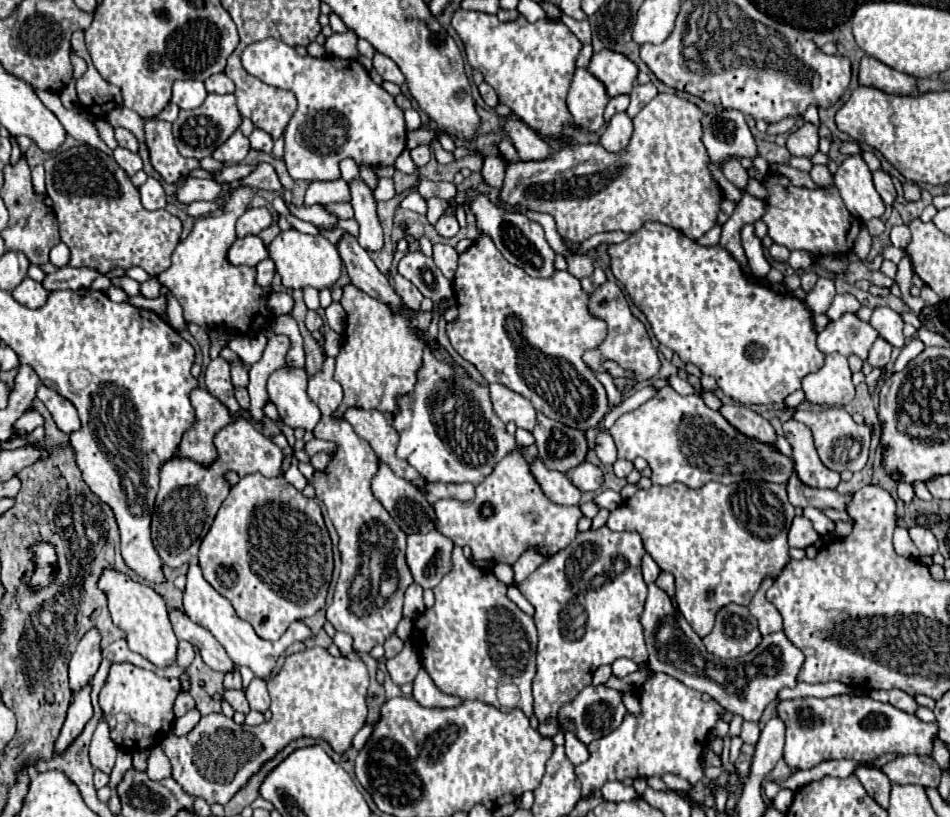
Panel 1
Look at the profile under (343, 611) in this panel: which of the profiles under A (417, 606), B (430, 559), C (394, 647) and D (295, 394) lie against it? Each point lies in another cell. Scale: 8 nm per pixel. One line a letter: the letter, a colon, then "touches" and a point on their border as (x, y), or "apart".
A: touches (403, 599)
B: touches (406, 560)
C: touches (387, 638)
D: touches (313, 403)

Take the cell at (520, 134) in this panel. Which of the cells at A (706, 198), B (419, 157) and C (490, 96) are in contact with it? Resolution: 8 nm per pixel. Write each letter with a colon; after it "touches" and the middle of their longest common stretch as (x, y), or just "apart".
A: touches (537, 160)
B: apart
C: apart

